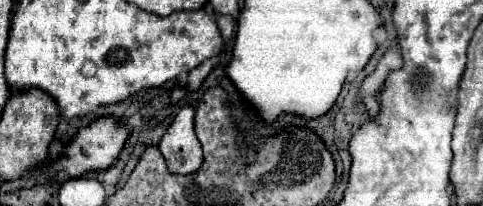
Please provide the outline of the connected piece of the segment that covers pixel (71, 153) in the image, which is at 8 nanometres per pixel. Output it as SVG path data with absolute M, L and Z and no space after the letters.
M102 118L102 120L96 120L92 122L90 126L78 130L78 134L74 136L74 140L68 144L66 148L66 158L62 158L60 162L56 162L54 166L48 166L48 178L54 178L56 172L66 172L70 178L76 178L76 176L82 176L84 172L88 170L106 170L120 154L122 146L126 144L130 132L120 126L118 122L114 122L112 118Z

